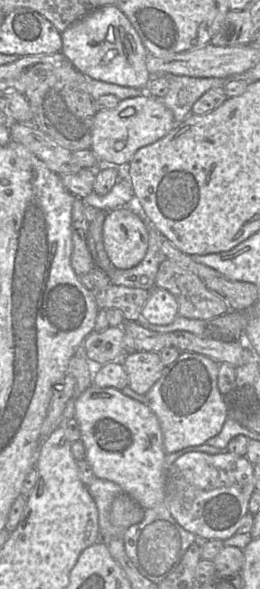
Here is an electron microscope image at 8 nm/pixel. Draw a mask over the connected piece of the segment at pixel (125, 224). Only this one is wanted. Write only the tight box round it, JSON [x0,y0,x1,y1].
[103,208,149,269]

